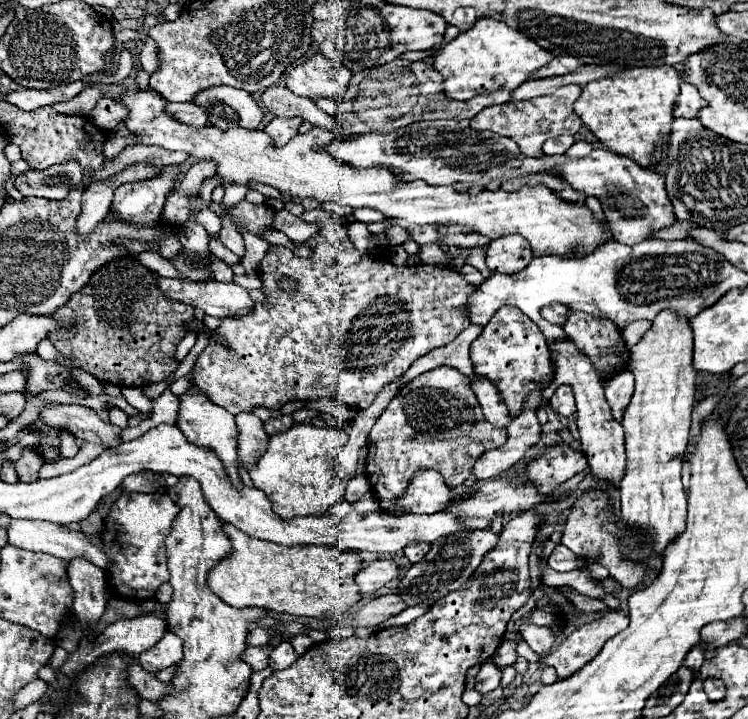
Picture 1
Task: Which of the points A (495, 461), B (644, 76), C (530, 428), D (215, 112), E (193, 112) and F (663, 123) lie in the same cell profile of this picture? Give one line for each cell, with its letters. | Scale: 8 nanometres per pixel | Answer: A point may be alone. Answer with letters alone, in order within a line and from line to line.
A C
B F
D
E

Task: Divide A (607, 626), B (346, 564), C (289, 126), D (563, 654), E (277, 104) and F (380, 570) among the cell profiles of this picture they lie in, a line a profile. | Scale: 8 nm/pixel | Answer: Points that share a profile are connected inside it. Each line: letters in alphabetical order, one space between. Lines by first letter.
A D
B
C
E
F

